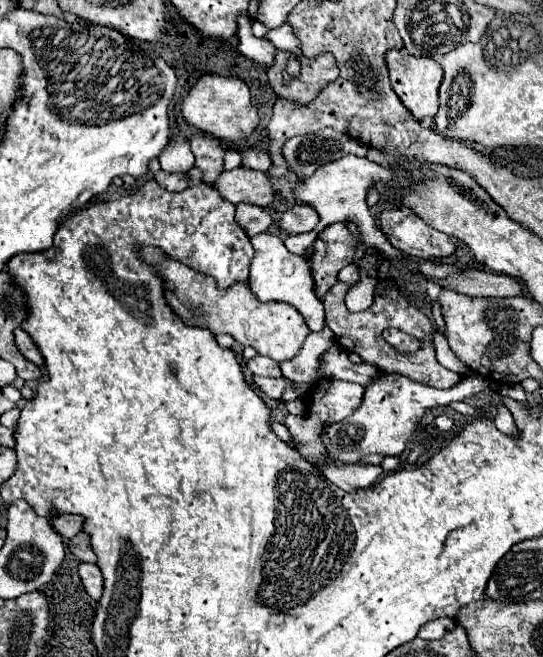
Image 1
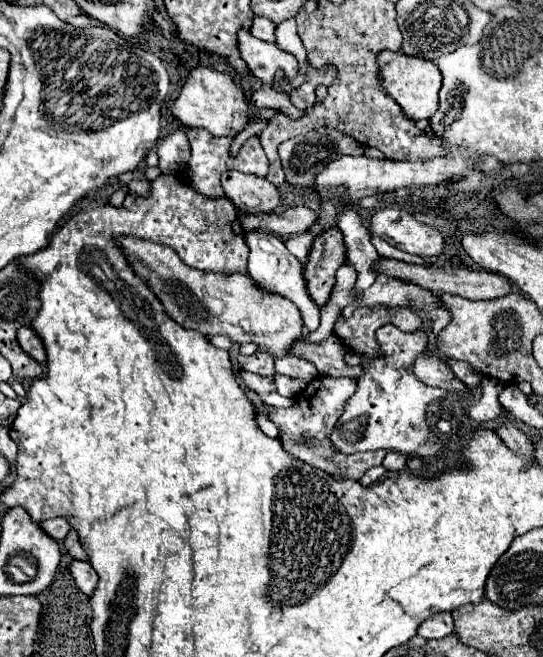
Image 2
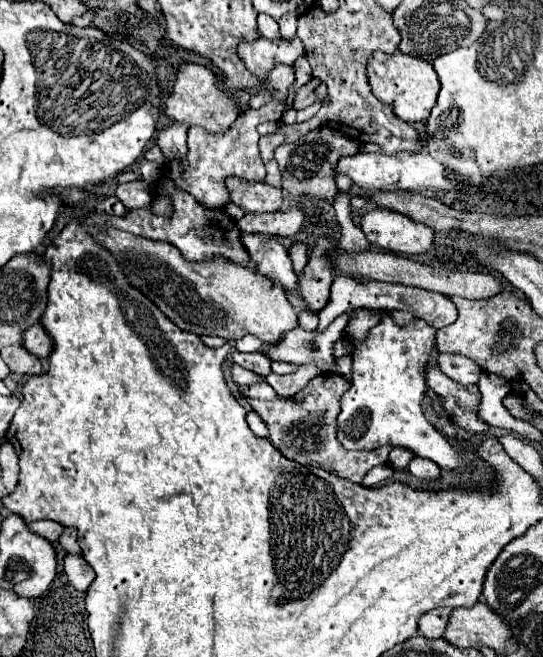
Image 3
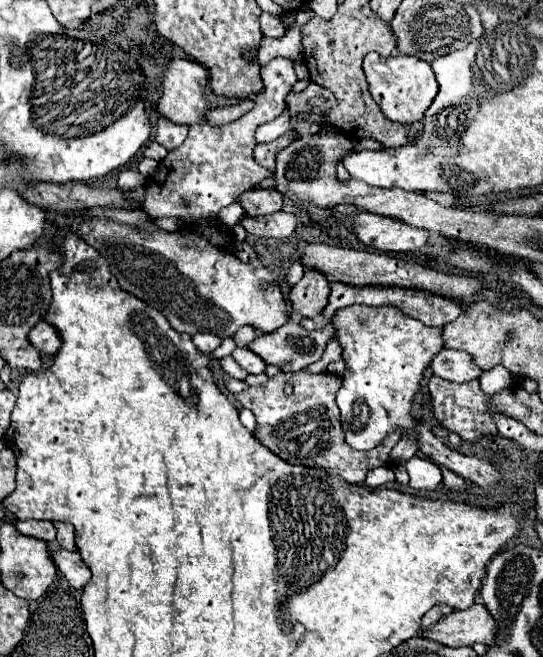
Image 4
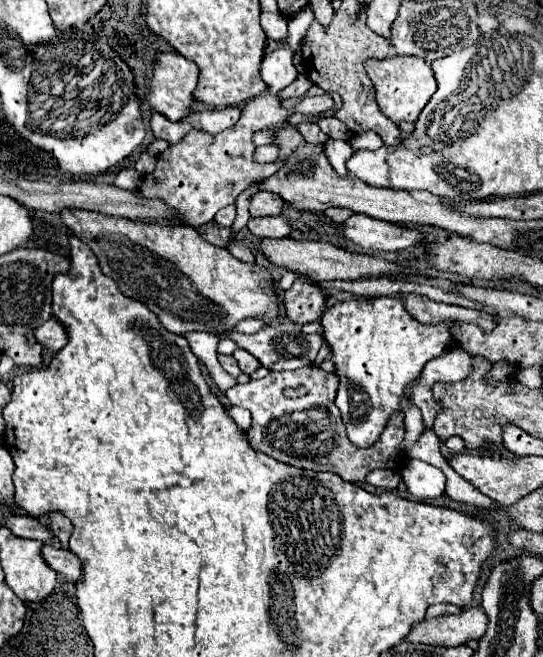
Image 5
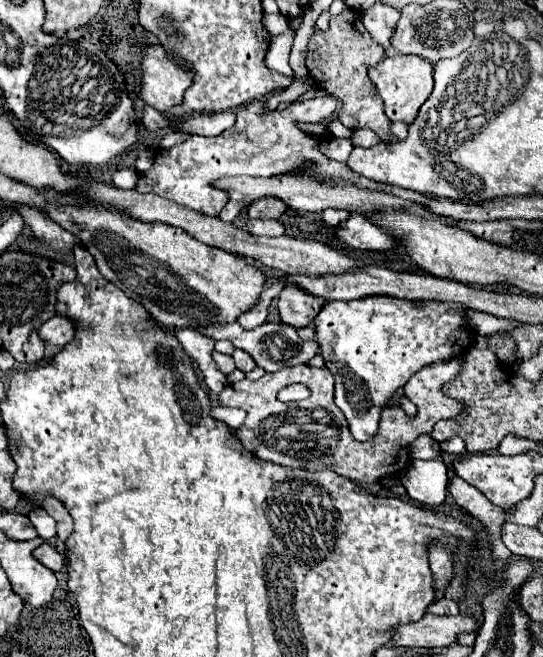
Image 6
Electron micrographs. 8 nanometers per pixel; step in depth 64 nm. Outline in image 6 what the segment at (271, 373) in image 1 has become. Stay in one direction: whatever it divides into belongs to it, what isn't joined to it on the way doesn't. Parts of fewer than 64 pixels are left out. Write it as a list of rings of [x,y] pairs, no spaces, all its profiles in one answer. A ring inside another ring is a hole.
[[[236,348],[234,354],[232,354],[232,358],[234,358],[234,362],[236,362],[236,368],[242,370],[242,372],[250,372],[250,370],[256,368],[254,358],[252,358],[248,352],[244,352],[244,350],[238,350],[238,348]]]

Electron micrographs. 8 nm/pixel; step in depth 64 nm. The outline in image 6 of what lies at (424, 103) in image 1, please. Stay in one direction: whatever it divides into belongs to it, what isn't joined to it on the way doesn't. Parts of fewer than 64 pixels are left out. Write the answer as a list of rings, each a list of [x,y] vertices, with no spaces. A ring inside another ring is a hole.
[[[392,56],[392,58],[384,58],[382,62],[378,62],[376,66],[372,66],[368,70],[370,80],[376,84],[380,98],[384,100],[384,112],[386,116],[396,122],[406,122],[412,124],[414,118],[418,116],[420,106],[428,100],[432,88],[434,88],[434,80],[432,80],[432,64],[426,62],[424,58],[418,56]]]

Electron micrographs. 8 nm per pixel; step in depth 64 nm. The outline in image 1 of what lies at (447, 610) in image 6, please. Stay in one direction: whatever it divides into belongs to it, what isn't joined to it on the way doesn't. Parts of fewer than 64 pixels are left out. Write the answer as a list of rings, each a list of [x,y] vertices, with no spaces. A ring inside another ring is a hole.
[[[438,618],[438,620],[432,620],[432,622],[424,624],[418,632],[418,638],[422,638],[422,640],[440,640],[454,626],[456,626],[456,622],[452,618]]]

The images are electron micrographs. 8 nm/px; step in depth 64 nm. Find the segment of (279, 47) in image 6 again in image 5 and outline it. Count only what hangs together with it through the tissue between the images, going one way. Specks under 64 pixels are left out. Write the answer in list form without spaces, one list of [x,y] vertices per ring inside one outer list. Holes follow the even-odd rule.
[[[280,46],[272,54],[264,56],[262,66],[260,66],[260,76],[268,84],[268,90],[262,92],[260,96],[248,100],[242,106],[242,116],[240,120],[232,126],[226,128],[218,134],[208,134],[202,130],[190,130],[188,136],[170,146],[162,156],[158,156],[156,170],[152,174],[144,176],[144,182],[140,186],[140,194],[146,198],[156,198],[162,200],[172,212],[180,214],[180,220],[184,226],[202,226],[212,222],[214,214],[228,204],[234,204],[240,192],[250,188],[252,184],[270,178],[272,174],[278,172],[282,156],[288,156],[298,144],[304,142],[298,130],[294,128],[280,128],[276,134],[276,144],[282,148],[280,158],[274,164],[256,164],[254,162],[254,142],[252,134],[256,130],[264,130],[274,124],[284,124],[284,120],[291,115],[290,110],[282,108],[278,94],[284,90],[288,84],[292,84],[298,76],[294,64],[292,64],[292,52],[286,46]],[[306,96],[298,106],[296,106],[296,110],[298,112],[302,112],[302,114],[322,114],[322,112],[326,112],[326,110],[330,110],[334,106],[334,102],[332,102],[332,98],[330,96]]]

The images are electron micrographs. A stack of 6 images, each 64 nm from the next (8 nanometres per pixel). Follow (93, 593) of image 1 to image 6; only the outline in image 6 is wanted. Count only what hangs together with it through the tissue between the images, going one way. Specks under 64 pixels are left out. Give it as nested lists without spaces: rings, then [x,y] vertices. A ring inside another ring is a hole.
[[[44,542],[42,546],[38,546],[34,550],[34,556],[46,566],[50,568],[52,572],[60,572],[60,570],[66,570],[68,568],[68,560],[66,560],[66,554],[58,552],[54,546],[50,546],[48,542]]]

